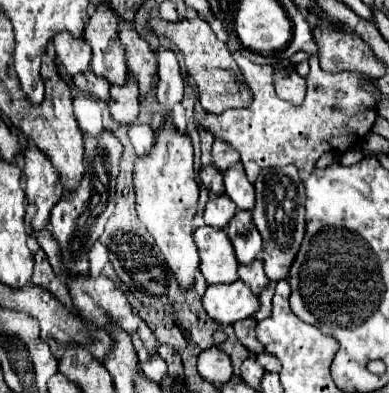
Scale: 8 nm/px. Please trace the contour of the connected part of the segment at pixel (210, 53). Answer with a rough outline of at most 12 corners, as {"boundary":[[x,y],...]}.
{"boundary":[[199,16],[149,18],[171,40],[199,88],[201,106],[221,114],[251,102],[231,52]]}

